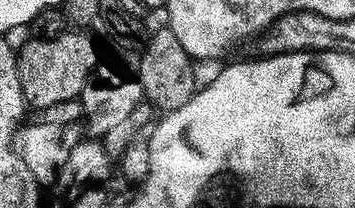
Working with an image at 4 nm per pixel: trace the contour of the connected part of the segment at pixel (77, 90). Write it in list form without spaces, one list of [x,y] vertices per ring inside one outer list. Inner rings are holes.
[[[67,30],[51,40],[30,38],[17,53],[20,86],[31,109],[41,110],[56,102],[79,99],[90,71],[100,63],[94,40],[86,30]]]

